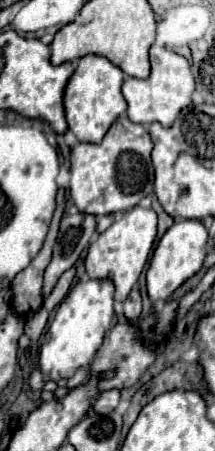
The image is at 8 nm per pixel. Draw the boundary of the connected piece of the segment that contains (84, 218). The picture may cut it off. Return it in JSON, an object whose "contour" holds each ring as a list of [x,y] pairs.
{"contour":[[[84,213],[64,215],[60,233],[58,233],[58,241],[54,245],[52,261],[44,273],[44,287],[42,287],[44,299],[50,295],[50,291],[58,283],[60,275],[78,261],[78,257],[82,255],[84,247],[90,241],[94,229],[96,229],[96,221],[92,215],[84,215]]]}

